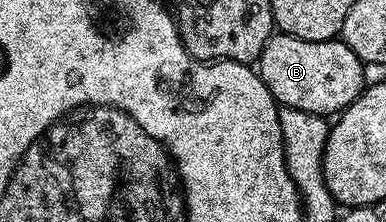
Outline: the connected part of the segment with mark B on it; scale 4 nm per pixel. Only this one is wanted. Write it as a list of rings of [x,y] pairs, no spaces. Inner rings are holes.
[[[272,34],[259,54],[257,70],[276,103],[324,117],[338,116],[365,86],[364,63],[338,38],[305,41],[292,35]]]

